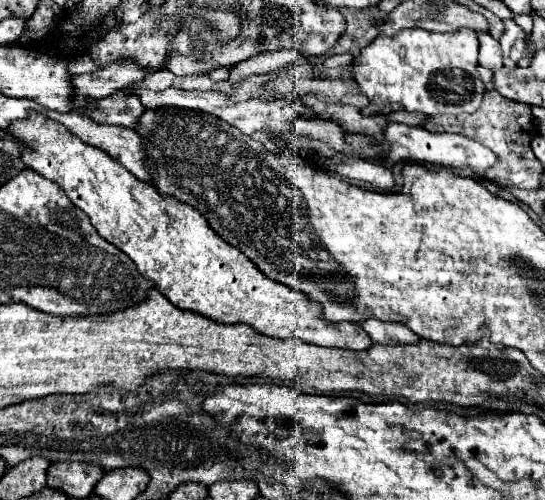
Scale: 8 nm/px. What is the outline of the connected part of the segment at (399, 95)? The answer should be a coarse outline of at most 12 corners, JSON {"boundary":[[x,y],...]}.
{"boundary":[[478,33],[378,35],[354,79],[382,113],[476,113]]}

